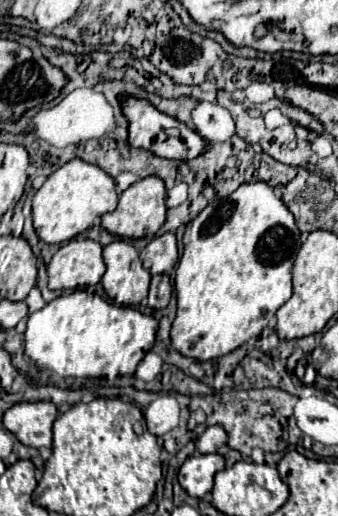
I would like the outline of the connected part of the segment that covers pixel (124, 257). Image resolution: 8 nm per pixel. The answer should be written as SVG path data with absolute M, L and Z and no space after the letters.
M118 239L104 246L104 262L106 262L106 274L102 276L102 286L118 306L136 306L140 304L140 300L148 296L150 272L142 266L138 252L129 240Z

